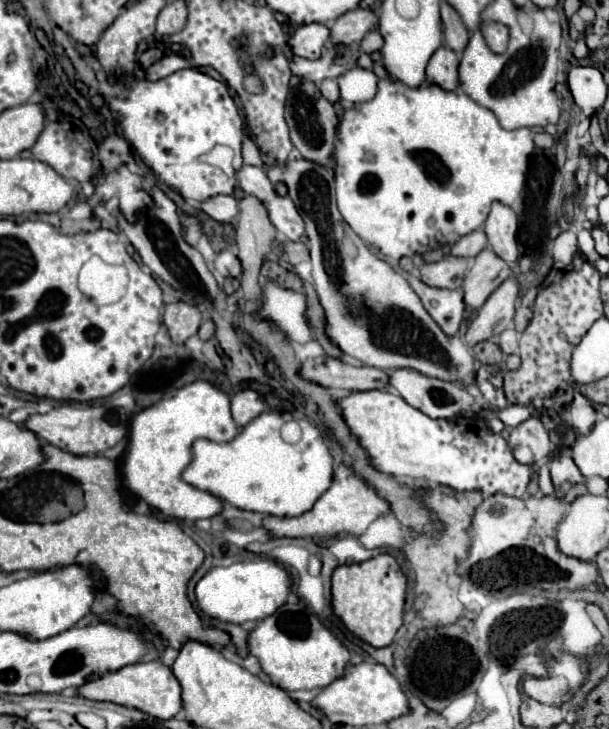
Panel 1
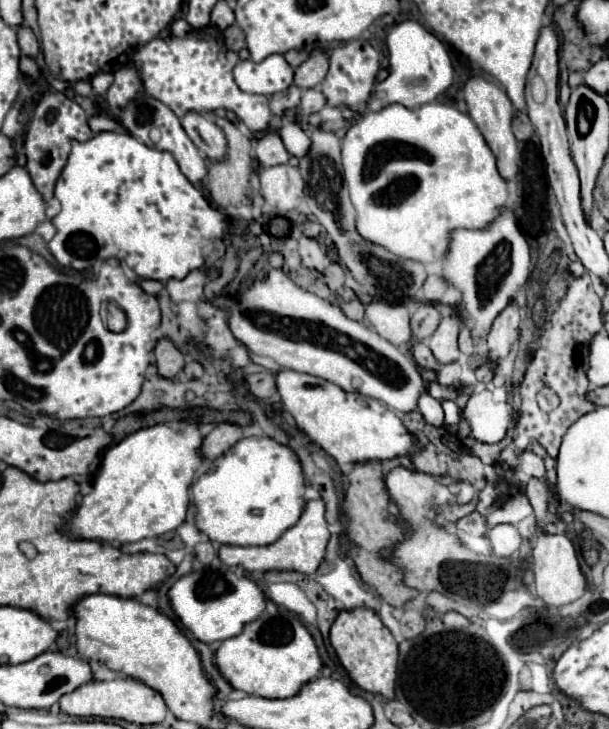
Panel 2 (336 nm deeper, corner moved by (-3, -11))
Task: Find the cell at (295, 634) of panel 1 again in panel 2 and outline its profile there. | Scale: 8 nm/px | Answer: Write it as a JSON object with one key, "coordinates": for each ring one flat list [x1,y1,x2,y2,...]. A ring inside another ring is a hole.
{"coordinates":[[279,609,273,619,267,615,259,617,253,623,247,623,241,635,223,641,215,651,215,665,233,689,265,699,287,699,297,695,303,689,303,683,321,677,323,669,311,633,299,617,287,613,287,609]]}

